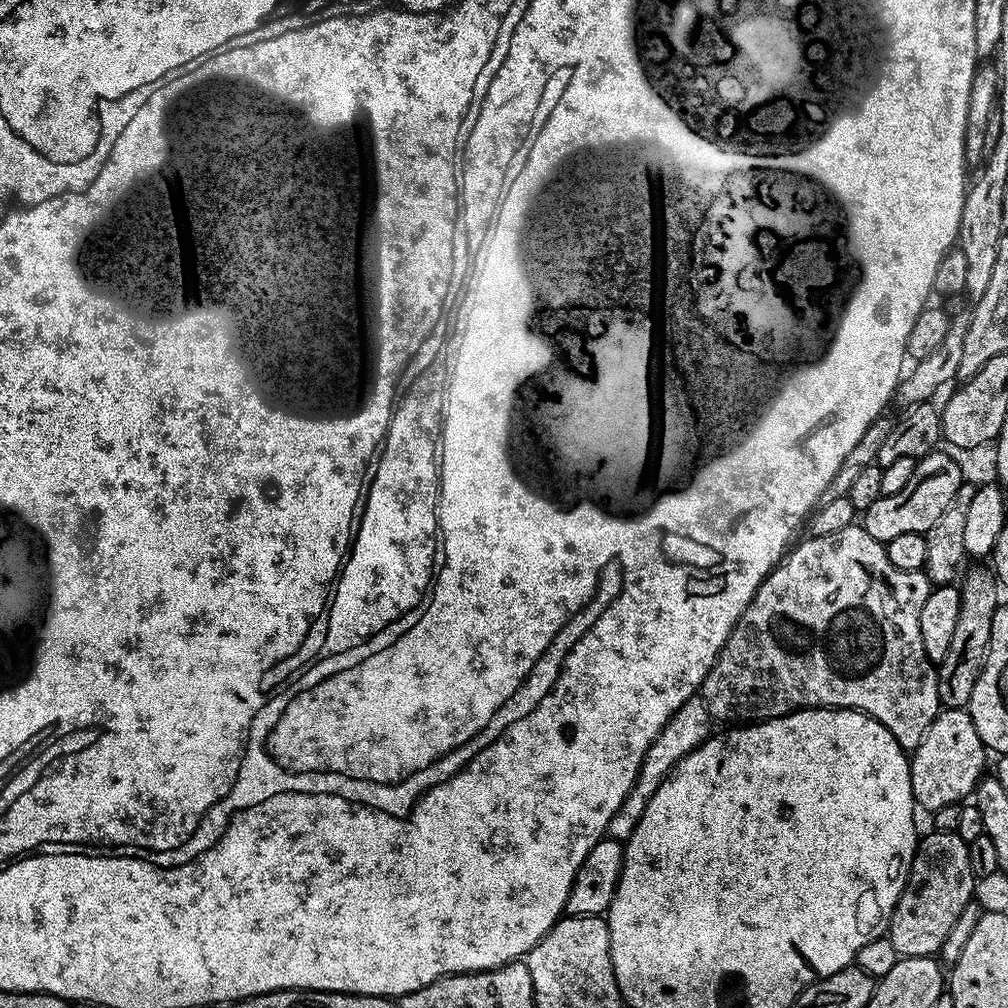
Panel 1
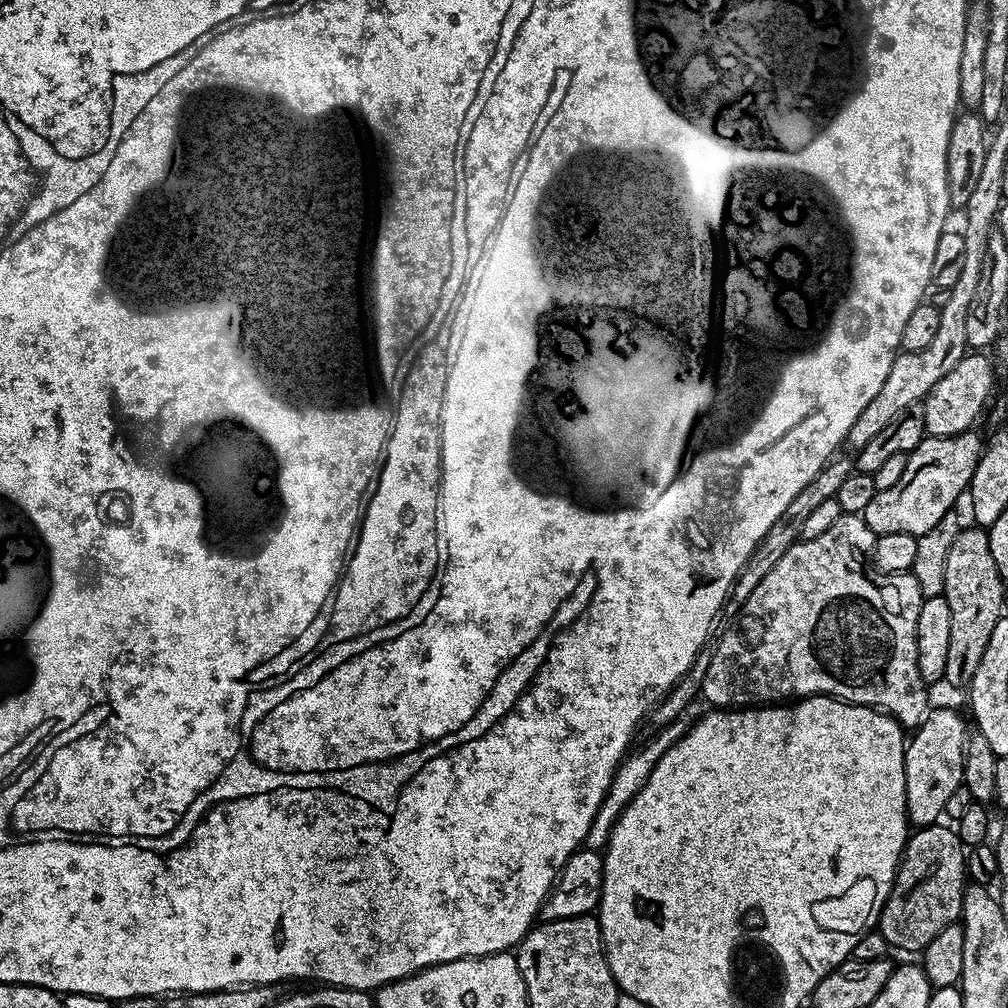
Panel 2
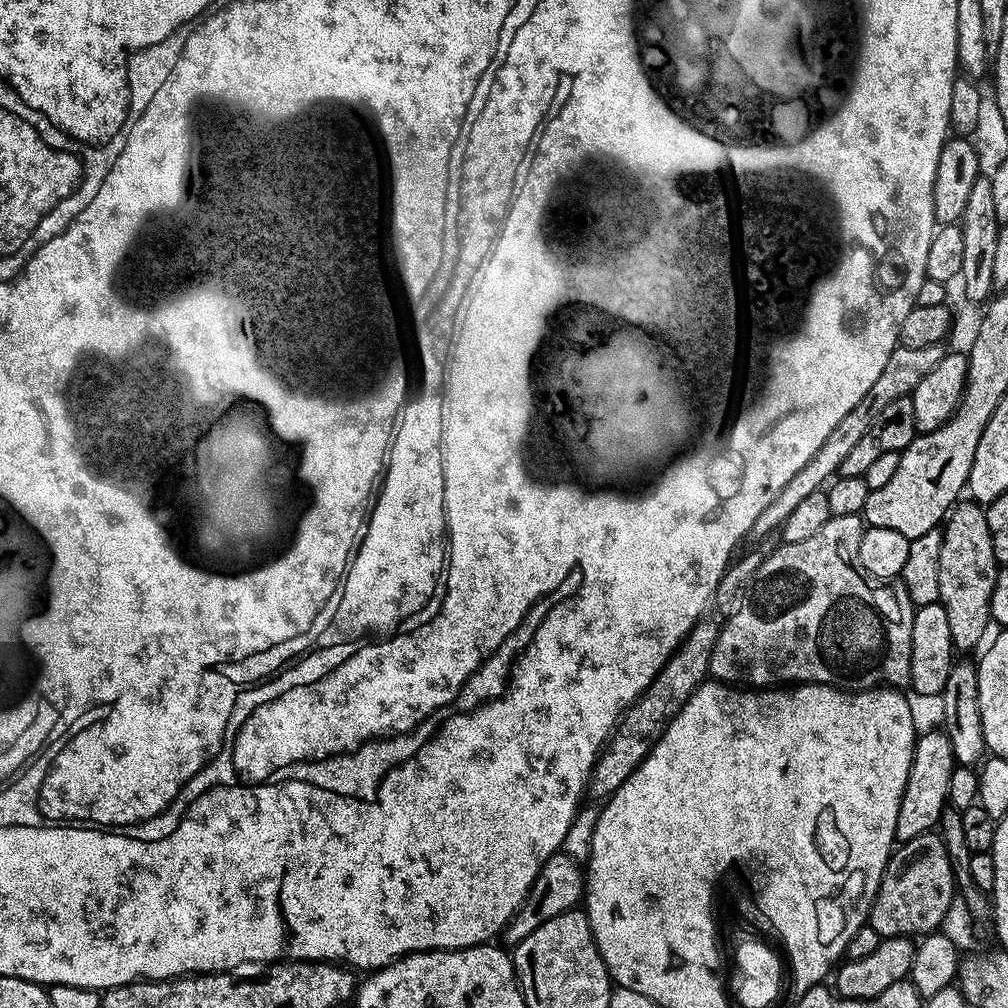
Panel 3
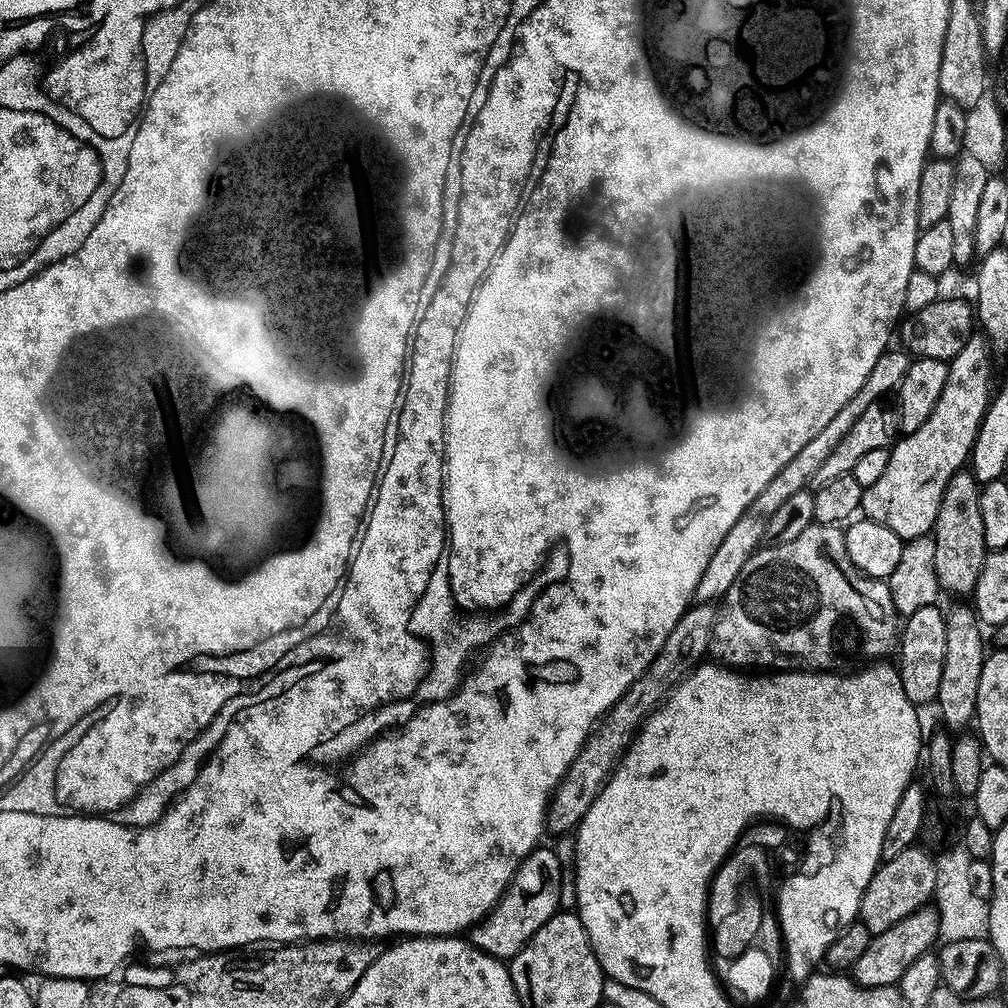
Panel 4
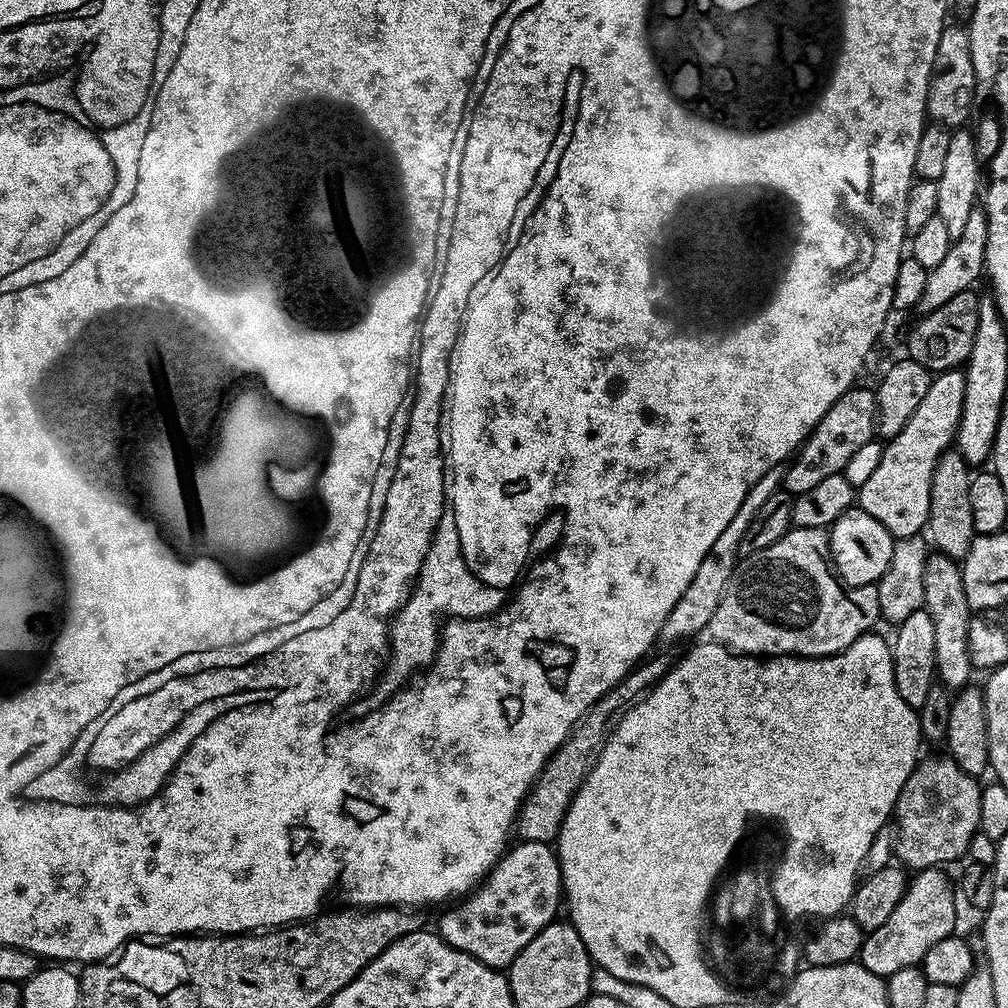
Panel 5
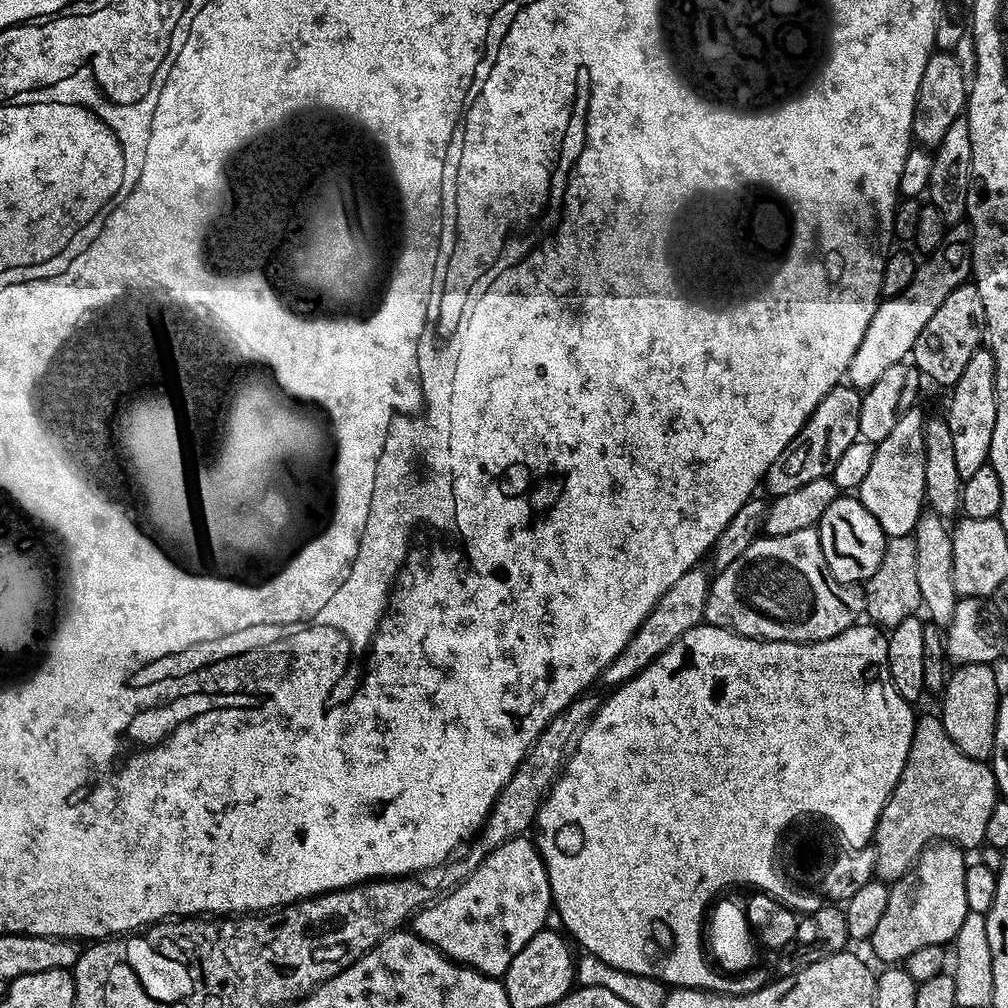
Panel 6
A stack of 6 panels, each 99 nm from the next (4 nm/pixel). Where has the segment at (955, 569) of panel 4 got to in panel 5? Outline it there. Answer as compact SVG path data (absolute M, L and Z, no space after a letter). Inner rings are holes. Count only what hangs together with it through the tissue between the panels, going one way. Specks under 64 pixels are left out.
M955 450L944 452L934 466L934 478L930 482L930 514L926 525L926 536L931 547L941 556L963 561L970 550L970 542L977 535L974 530L974 513L970 510L970 482L973 473L970 466Z

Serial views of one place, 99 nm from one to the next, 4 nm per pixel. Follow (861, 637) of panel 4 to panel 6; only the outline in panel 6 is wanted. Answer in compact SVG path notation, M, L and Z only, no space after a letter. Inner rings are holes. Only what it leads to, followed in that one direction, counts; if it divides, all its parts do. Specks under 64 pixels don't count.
M816 528L794 530L794 534L782 534L781 536L761 535L753 540L750 546L746 546L746 550L742 550L742 555L734 558L734 562L730 562L730 566L719 569L715 575L708 589L704 620L719 628L729 628L730 631L736 632L740 636L755 636L757 640L793 640L799 644L813 644L819 640L834 638L838 634L842 634L842 630L851 628L853 624L861 619L864 612L863 591L859 587L838 582L830 574L830 566L826 566L826 554L822 554L822 542Z

